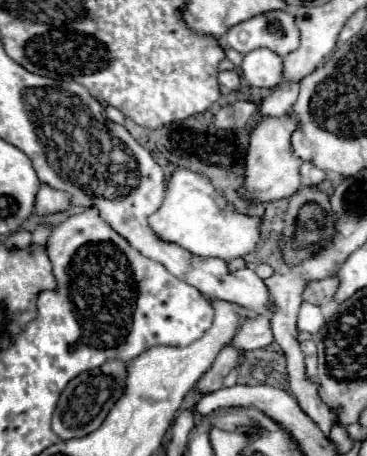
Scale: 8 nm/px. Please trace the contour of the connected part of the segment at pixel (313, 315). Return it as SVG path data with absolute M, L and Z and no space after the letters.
M306 303L306 315L298 317L298 331L316 335L322 325L324 325L324 315L322 315L320 307Z

